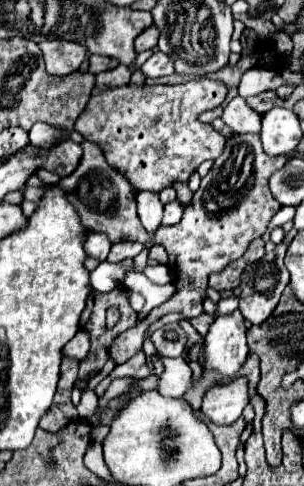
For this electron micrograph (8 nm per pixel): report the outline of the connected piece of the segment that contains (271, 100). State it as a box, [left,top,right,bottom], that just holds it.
[247,90,287,114]

